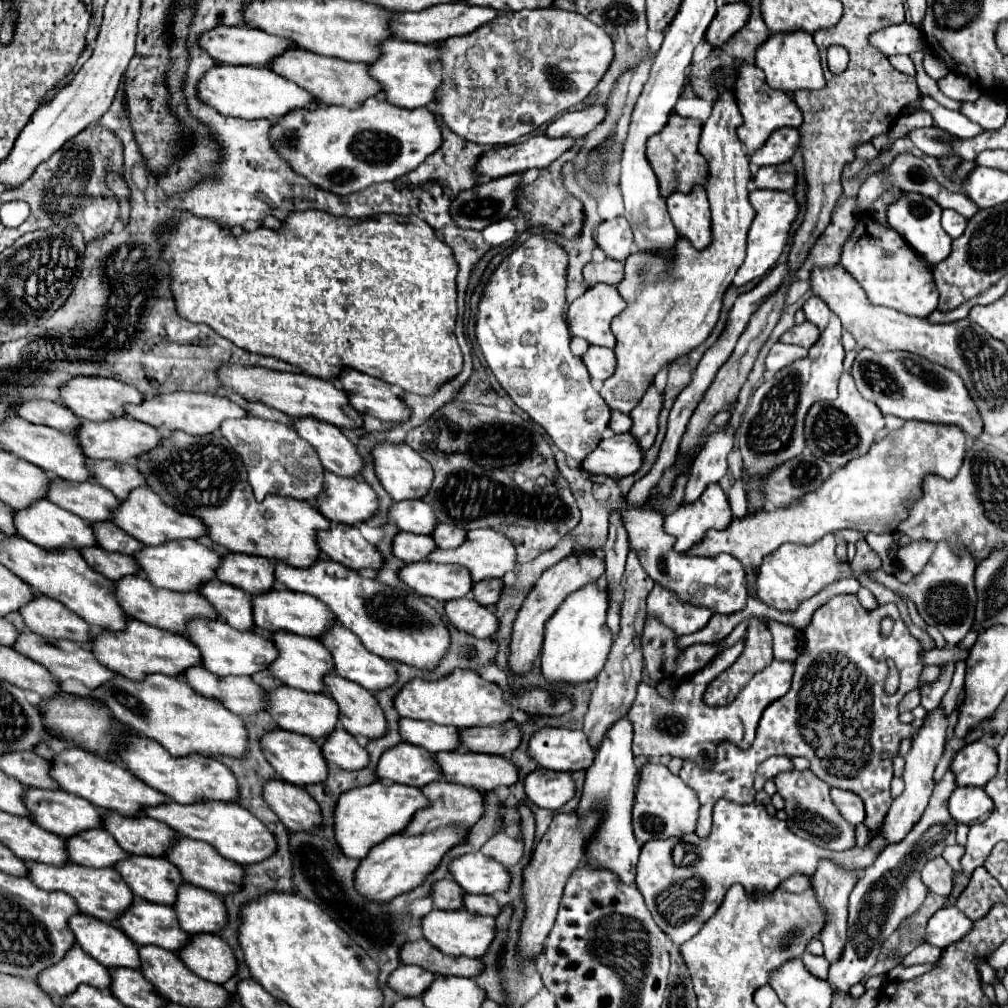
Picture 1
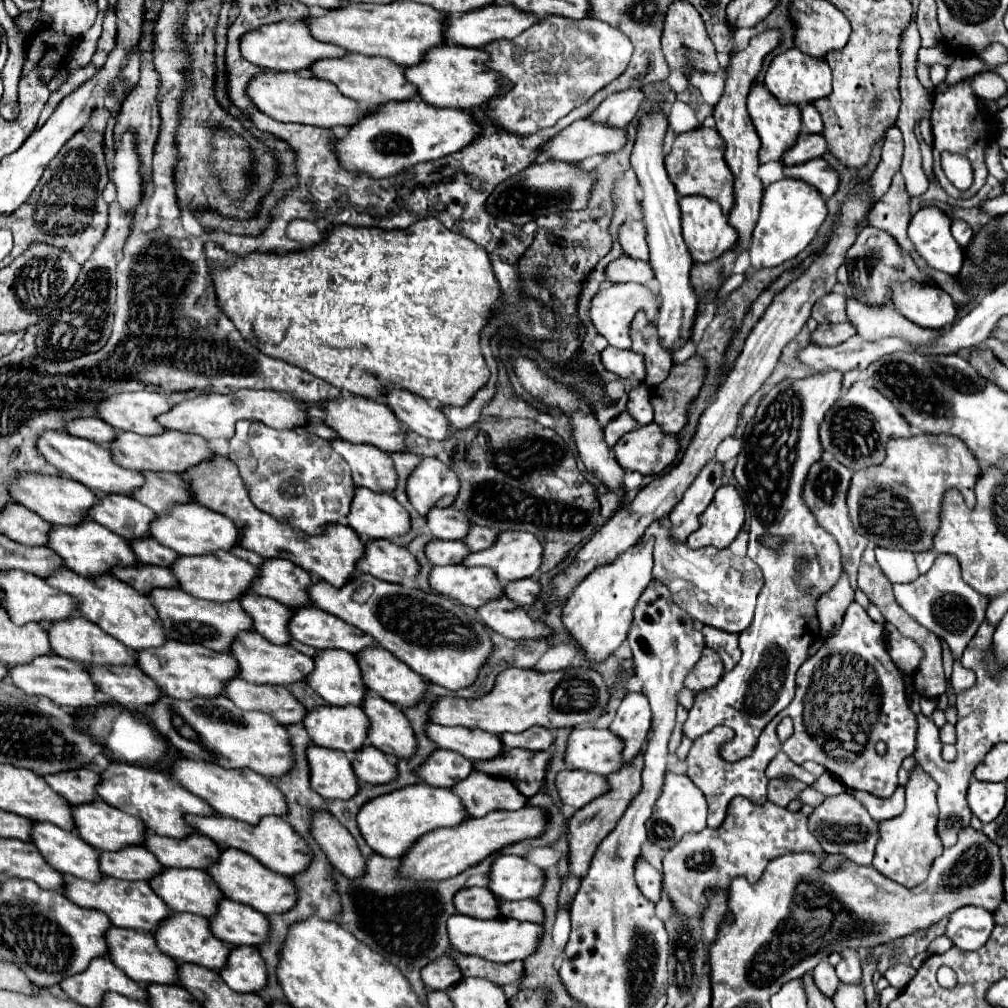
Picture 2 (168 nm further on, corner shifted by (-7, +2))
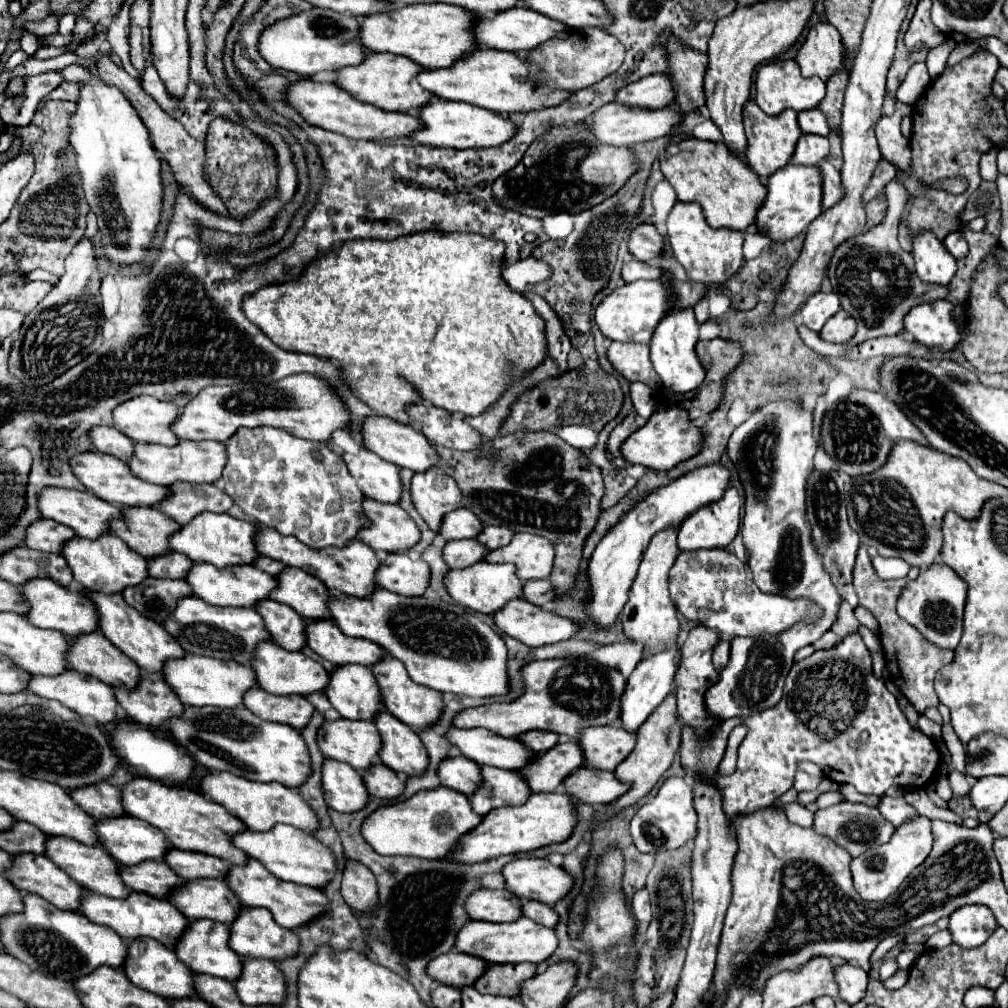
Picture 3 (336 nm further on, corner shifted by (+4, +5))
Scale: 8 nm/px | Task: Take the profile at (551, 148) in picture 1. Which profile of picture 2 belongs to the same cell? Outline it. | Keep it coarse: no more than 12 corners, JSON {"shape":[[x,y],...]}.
{"shape":[[581,119],[537,149],[535,161],[573,163],[625,145],[625,129]]}

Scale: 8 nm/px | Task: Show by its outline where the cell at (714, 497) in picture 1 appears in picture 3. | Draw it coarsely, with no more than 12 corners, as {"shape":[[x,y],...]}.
{"shape":[[728,488],[688,516],[678,548],[724,548],[740,530],[744,500]]}

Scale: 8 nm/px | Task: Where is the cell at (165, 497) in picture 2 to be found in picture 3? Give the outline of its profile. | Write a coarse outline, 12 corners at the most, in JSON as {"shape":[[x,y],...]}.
{"shape":[[174,484],[158,508],[184,526],[202,512],[228,512],[212,484]]}

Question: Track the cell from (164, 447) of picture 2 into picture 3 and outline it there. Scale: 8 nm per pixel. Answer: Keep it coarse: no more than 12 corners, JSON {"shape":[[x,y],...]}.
{"shape":[[222,442],[136,444],[146,482],[212,484],[226,466]]}

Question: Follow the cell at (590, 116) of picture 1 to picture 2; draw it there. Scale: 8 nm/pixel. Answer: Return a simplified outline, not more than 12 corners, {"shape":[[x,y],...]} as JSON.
{"shape":[[613,93],[587,119],[625,129],[643,93]]}

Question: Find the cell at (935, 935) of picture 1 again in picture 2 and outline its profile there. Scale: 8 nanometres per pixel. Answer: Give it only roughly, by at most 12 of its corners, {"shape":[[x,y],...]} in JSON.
{"shape":[[969,905],[951,913],[945,935],[963,951],[989,939],[993,913]]}

